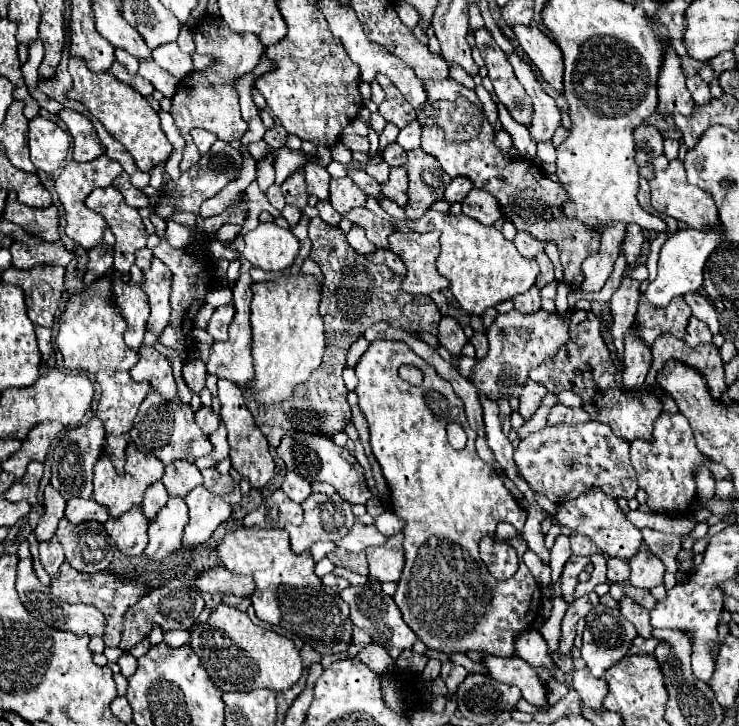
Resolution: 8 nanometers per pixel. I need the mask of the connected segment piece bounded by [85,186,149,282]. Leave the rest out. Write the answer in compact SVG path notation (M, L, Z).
M115 186L95 188L95 190L85 198L85 204L87 204L91 210L99 212L99 214L107 220L111 232L115 234L115 262L113 262L113 266L115 266L115 270L121 272L121 278L127 282L127 280L129 280L129 268L131 268L131 264L135 262L135 252L137 252L139 248L145 248L147 238L149 238L149 234L147 234L147 230L145 230L145 224L143 224L143 220L141 220L141 216L139 216L139 212L137 212L135 208L131 208L131 206L125 204L123 194L121 194Z

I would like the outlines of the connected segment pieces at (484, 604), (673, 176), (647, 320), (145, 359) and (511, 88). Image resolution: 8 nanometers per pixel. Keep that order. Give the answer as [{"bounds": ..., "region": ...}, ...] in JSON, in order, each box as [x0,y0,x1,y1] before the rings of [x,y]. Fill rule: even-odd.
[{"bounds":[355,340,541,656],"region":[[[373,340],[367,352],[357,362],[355,374],[359,380],[355,394],[359,396],[359,408],[369,422],[371,448],[377,462],[381,464],[383,476],[391,490],[391,510],[407,522],[403,530],[405,568],[399,580],[399,588],[393,596],[405,622],[409,624],[411,630],[415,630],[421,642],[439,652],[477,650],[493,656],[515,656],[513,636],[529,628],[533,620],[539,616],[541,586],[535,582],[525,562],[519,564],[519,570],[509,580],[495,580],[493,576],[483,576],[485,568],[479,560],[477,542],[483,536],[495,538],[495,526],[499,522],[511,522],[517,528],[517,532],[523,530],[527,510],[519,506],[519,502],[507,490],[503,480],[477,456],[475,452],[477,434],[471,430],[463,410],[463,402],[455,394],[453,386],[445,378],[441,378],[423,358],[419,358],[405,342]],[[403,364],[413,364],[423,372],[421,386],[411,386],[403,378],[399,378],[397,370]],[[449,422],[459,422],[467,432],[467,446],[463,450],[455,450],[447,442],[445,426]]]},{"bounds":[649,154,719,228],"region":[[[661,154],[659,158],[651,160],[653,170],[655,170],[655,178],[651,178],[649,186],[651,186],[651,206],[659,212],[659,214],[667,214],[675,220],[685,222],[689,228],[717,228],[719,226],[719,218],[717,218],[717,206],[711,198],[711,194],[703,192],[697,186],[691,186],[685,178],[685,168],[683,162],[679,158],[675,160],[667,160],[665,154]]]},{"bounds":[635,294,691,346],"region":[[[641,294],[635,322],[639,324],[639,336],[651,346],[655,338],[665,332],[671,332],[673,336],[683,338],[689,318],[691,318],[691,308],[683,296],[675,296],[669,302],[669,306],[657,308],[651,302],[647,302],[645,294]]]},{"bounds":[131,344,177,400],"region":[[[141,344],[139,362],[131,368],[131,378],[137,382],[149,380],[153,388],[163,394],[165,400],[173,400],[177,396],[177,384],[169,360],[161,356],[153,346]]]},{"bounds":[475,28,533,128],"region":[[[487,28],[477,30],[475,40],[477,40],[477,48],[479,48],[479,52],[481,52],[483,60],[485,60],[485,66],[489,70],[489,78],[491,78],[491,82],[495,86],[495,94],[507,106],[509,114],[517,122],[521,122],[523,126],[529,128],[531,118],[533,118],[531,98],[525,94],[523,86],[517,82],[507,56],[495,44],[495,40],[491,38]]]}]

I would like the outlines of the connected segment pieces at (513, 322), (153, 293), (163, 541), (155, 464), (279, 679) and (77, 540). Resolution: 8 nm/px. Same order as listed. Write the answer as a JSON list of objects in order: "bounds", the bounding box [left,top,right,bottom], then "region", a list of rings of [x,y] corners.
[{"bounds":[469,308,573,402],"region":[[[569,308],[565,314],[559,314],[557,310],[553,314],[539,310],[535,314],[521,314],[517,310],[511,310],[507,314],[497,314],[495,322],[487,328],[487,340],[489,340],[489,352],[485,358],[477,360],[471,368],[469,382],[475,386],[475,390],[489,400],[497,402],[501,398],[519,398],[521,390],[529,378],[529,370],[539,366],[541,362],[555,356],[555,352],[569,340],[569,324],[571,324],[573,310]]]},{"bounds":[143,258,171,332],"region":[[[153,258],[151,266],[143,270],[143,290],[149,296],[151,316],[147,320],[147,328],[153,332],[163,332],[169,322],[169,294],[171,294],[171,270],[159,260]]]},{"bounds":[145,496,187,562],"region":[[[171,496],[167,504],[149,522],[149,544],[145,556],[151,562],[161,562],[173,554],[183,540],[183,528],[187,526],[187,504],[179,496]]]},{"bounds":[93,442,163,518],"region":[[[129,442],[127,444],[127,460],[125,460],[125,474],[119,476],[119,472],[115,470],[113,462],[109,460],[107,452],[103,450],[101,458],[97,460],[95,468],[95,478],[93,478],[93,498],[99,502],[99,504],[105,504],[109,510],[111,510],[111,516],[117,518],[119,514],[131,510],[131,506],[135,504],[141,504],[143,502],[143,490],[147,486],[151,486],[151,482],[159,480],[163,476],[163,464],[159,462],[159,458],[149,458],[145,456],[143,452],[137,450],[135,442]]]},{"bounds":[189,602,303,692],"region":[[[223,602],[211,612],[207,622],[197,624],[189,646],[201,658],[211,680],[225,692],[249,692],[257,688],[283,692],[299,680],[303,670],[299,650],[291,638],[253,624],[245,612]]]},{"bounds":[55,518,117,572],"region":[[[61,518],[55,534],[65,550],[65,560],[79,572],[101,572],[117,554],[117,544],[101,522],[87,520],[73,524],[67,518]]]}]

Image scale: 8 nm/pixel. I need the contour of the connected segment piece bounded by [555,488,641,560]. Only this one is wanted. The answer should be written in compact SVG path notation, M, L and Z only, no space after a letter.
M591 488L585 494L581 494L579 498L559 506L557 512L555 512L555 518L561 524L565 524L569 530L589 536L595 542L595 546L601 548L605 554L621 558L621 560L631 558L641 546L641 532L639 532L639 528L635 528L625 518L625 514L617 506L617 500L607 496L607 494L603 494L599 488Z

